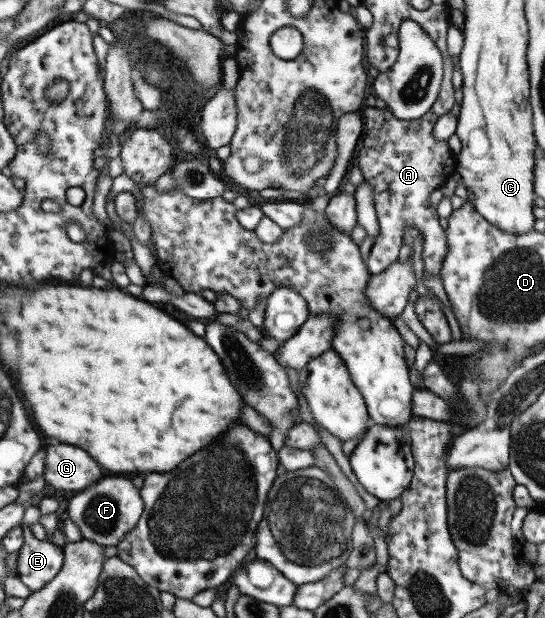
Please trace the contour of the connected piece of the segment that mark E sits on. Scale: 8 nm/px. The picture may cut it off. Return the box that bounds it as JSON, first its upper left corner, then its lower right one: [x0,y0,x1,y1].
[16,525,62,592]

